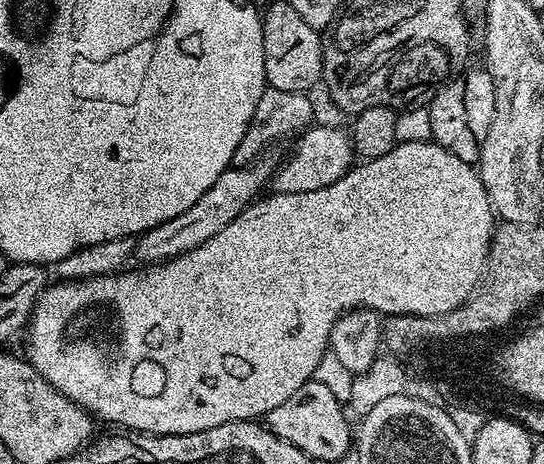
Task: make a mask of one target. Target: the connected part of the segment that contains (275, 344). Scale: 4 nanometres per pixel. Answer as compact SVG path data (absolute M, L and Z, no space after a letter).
M433 139L396 144L392 151L388 151L388 155L372 157L355 164L343 177L336 179L336 183L320 187L320 191L271 192L269 196L255 200L239 217L232 219L228 227L216 231L212 239L200 243L184 255L173 257L171 261L134 267L138 269L131 273L119 271L89 277L83 281L59 280L58 285L47 284L39 295L38 302L34 304L28 322L28 360L32 368L52 387L56 387L56 391L72 399L72 403L85 409L99 422L111 421L114 425L123 425L126 429L135 429L138 433L146 433L145 435L179 437L196 431L208 431L212 427L233 421L265 418L266 414L280 407L284 399L296 395L297 389L304 387L304 383L313 378L321 357L328 352L332 327L343 313L370 309L379 315L442 317L469 301L483 280L486 259L490 255L490 237L496 228L496 214L490 207L490 200L477 168L469 161L456 159L456 155L440 147Z

